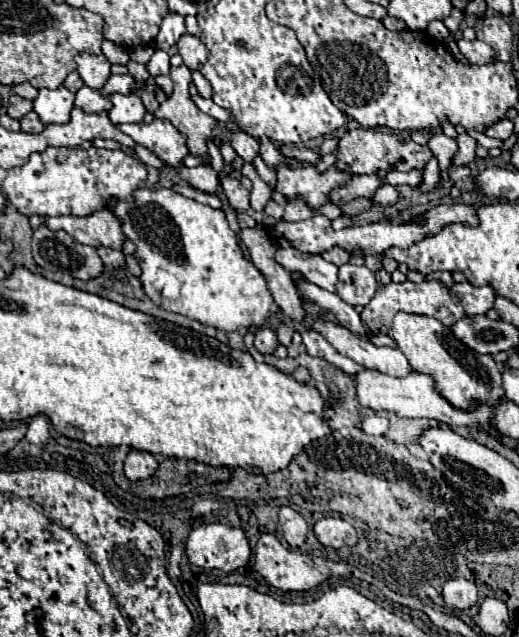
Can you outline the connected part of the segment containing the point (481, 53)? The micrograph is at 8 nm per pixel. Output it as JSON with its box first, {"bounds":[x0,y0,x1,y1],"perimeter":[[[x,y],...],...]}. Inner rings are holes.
{"bounds":[458,39,496,65],"perimeter":[[[460,39],[458,41],[458,49],[460,53],[474,65],[484,65],[488,61],[492,61],[496,55],[492,53],[492,47],[484,41],[468,41],[468,39]]]}

